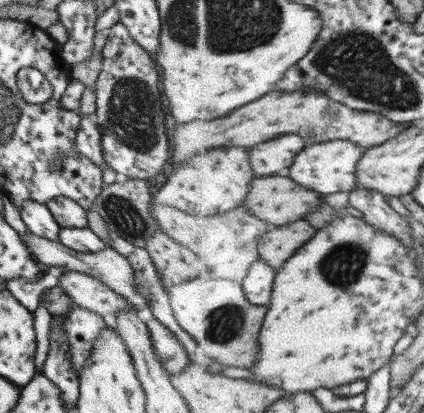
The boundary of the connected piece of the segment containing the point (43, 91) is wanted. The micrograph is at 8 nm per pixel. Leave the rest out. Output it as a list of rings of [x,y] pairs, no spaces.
[[[22,67],[16,73],[16,86],[21,97],[30,104],[42,104],[52,94],[52,85],[33,67]]]

